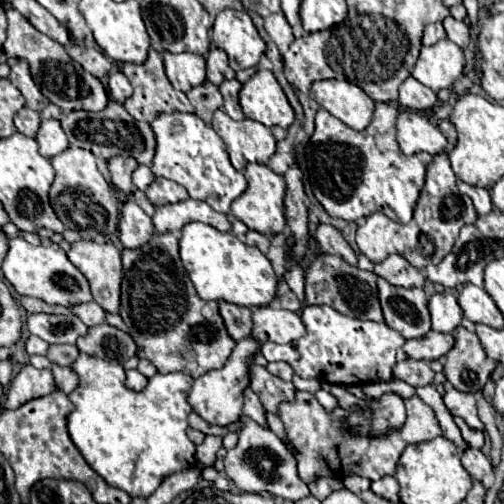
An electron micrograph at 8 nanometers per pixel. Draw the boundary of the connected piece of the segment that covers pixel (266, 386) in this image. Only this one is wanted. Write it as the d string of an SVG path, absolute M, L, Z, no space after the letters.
M257 364L251 366L251 390L261 398L265 410L273 414L277 414L283 400L293 402L295 398L295 388L291 382L273 376L267 368Z

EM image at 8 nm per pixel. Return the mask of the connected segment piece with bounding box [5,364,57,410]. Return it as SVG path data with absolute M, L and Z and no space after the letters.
M31 364L23 366L21 372L13 378L7 394L5 408L17 408L33 398L41 398L49 392L55 392L57 384L51 370L37 370Z

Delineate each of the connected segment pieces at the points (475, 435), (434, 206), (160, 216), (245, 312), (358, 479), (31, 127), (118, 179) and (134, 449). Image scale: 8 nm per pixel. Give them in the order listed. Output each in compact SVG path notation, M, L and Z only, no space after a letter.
M455 416L455 424L459 426L463 438L469 442L471 448L483 448L483 444L485 444L485 436L483 436L483 432L469 428L469 426L465 424L465 420L463 420L463 418L457 418L457 416Z
M449 118L441 120L437 124L437 128L441 130L441 134L445 134L447 146L441 154L435 154L433 162L427 166L425 186L419 194L419 200L417 200L415 214L413 214L411 222L409 224L399 224L399 222L389 220L381 212L373 212L357 228L357 246L359 246L361 254L365 254L373 264L383 262L389 254L405 256L415 268L425 268L431 262L437 264L437 262L441 262L443 256L447 256L451 252L453 242L459 236L461 226L473 224L475 218L477 218L477 212L473 208L471 198L467 198L465 194L461 194L457 190L457 178L451 170L449 156L447 156L453 150L453 146L457 144L457 130L455 130L455 126L451 124Z
M193 198L185 202L177 202L177 204L157 206L153 216L153 224L157 232L179 232L185 224L195 220L205 222L217 228L219 232L231 232L231 222L227 214L215 212L209 204L201 200L193 200Z
M219 302L219 312L225 320L227 332L233 340L241 340L245 336L249 336L249 330L253 328L253 318L251 318L251 310L245 306L237 306L237 304L229 304L229 302Z
M357 474L345 476L345 478L343 478L343 484L345 484L345 488L349 488L349 490L355 492L355 494L359 494L359 492L363 492L363 490L369 490L369 480L363 478L363 476L357 476Z
M25 106L25 108L21 108L21 110L17 112L17 116L15 116L15 126L17 126L17 130L19 130L21 134L25 134L25 136L29 136L29 138L35 138L37 130L39 130L39 126L41 126L41 116L39 116L39 112L29 110L29 108Z
M115 156L109 160L109 172L111 172L111 182L117 190L121 190L127 196L133 196L135 186L131 182L131 174L139 164L133 158L123 158Z
M79 354L71 366L79 376L79 388L69 394L75 410L69 414L69 434L87 464L113 488L127 492L131 498L151 496L165 478L185 468L195 466L195 444L187 438L187 416L193 410L187 402L187 394L193 386L193 378L183 372L155 374L143 392L125 388L125 370L121 364L109 364L101 358Z

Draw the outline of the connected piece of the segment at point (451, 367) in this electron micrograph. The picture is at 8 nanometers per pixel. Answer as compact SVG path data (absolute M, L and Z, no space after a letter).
M463 326L457 328L455 346L445 358L445 376L461 392L481 392L495 370L495 362L485 354L477 334L465 330Z

